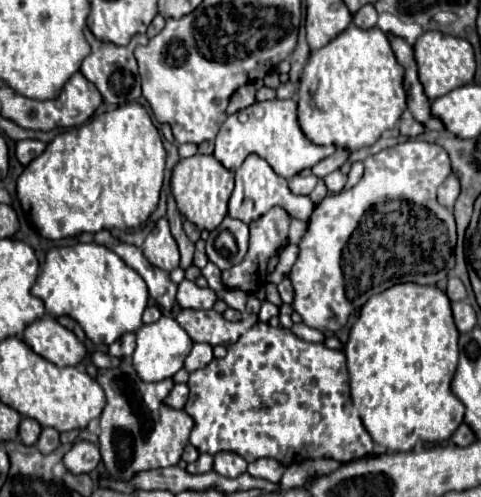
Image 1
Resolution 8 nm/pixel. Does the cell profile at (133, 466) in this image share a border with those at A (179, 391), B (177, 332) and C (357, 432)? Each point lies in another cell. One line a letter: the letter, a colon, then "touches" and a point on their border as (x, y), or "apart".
A: touches (167, 404)
B: touches (144, 380)
C: touches (192, 424)

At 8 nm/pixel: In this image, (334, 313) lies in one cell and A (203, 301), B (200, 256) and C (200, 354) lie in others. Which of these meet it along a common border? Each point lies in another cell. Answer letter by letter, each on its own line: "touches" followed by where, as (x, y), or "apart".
A: apart
B: apart
C: apart

